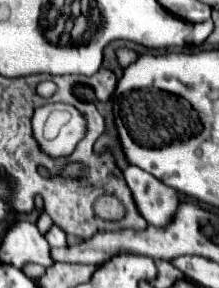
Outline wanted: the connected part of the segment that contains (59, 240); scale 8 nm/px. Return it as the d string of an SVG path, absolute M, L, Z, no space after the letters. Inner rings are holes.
M54 225L46 235L48 235L50 247L66 247L66 233L60 227Z

